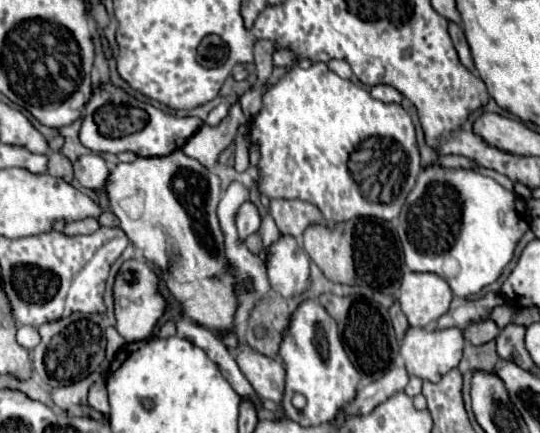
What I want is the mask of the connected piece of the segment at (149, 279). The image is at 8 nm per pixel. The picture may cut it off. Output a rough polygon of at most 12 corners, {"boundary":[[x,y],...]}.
{"boundary":[[143,259],[121,265],[113,285],[115,329],[149,339],[169,305]]}

